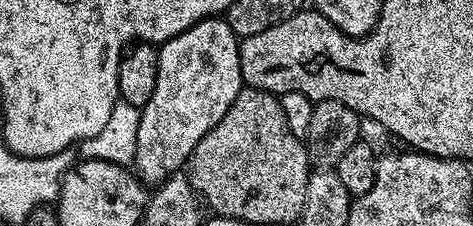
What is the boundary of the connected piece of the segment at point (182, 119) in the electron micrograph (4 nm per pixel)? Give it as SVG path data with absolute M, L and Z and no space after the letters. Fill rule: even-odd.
M227 18L204 19L190 29L178 33L178 37L159 44L158 50L158 85L154 85L154 97L150 97L150 101L140 112L134 162L135 174L148 185L161 184L187 164L198 141L202 141L202 137L206 137L206 133L210 133L210 129L214 129L214 125L222 121L222 113L230 109L234 97L238 97L245 86L240 68L238 36L230 29Z

